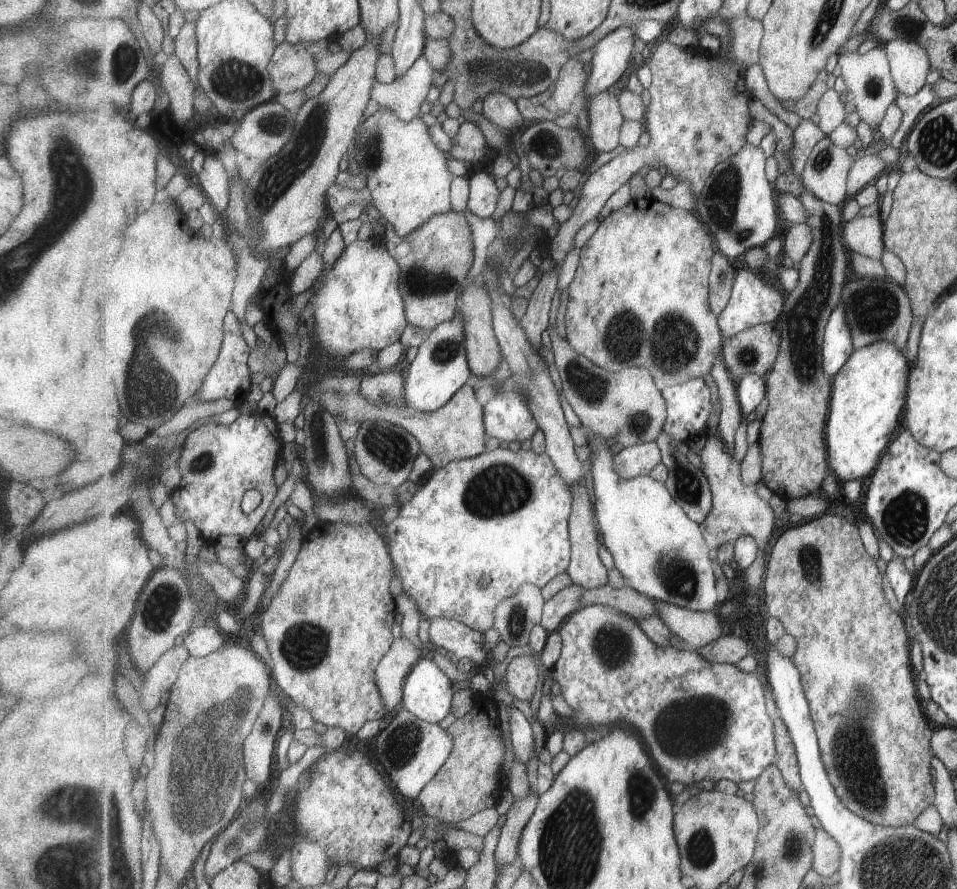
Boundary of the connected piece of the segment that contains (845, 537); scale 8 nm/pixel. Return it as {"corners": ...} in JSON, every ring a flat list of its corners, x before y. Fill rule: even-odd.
{"corners":[[823,514,810,522,790,528,783,532,774,544,767,562,766,576,763,580,766,610,769,616,780,618,786,626,786,632,795,635,798,640,797,652,792,656,794,663,800,668,810,702,812,717,816,722,816,731,821,738,821,752,831,782,836,786,837,794,855,814,870,820,873,824,886,827,904,827,911,825,915,817,923,812,926,806,932,804,934,788,931,786,931,754,929,754,929,736,932,736,921,710,915,700,915,684,909,668,909,650,907,650,907,634,903,618,889,606,883,592,883,576,877,568,876,558,868,551,864,543,862,527,851,524,846,518,834,514]]}

